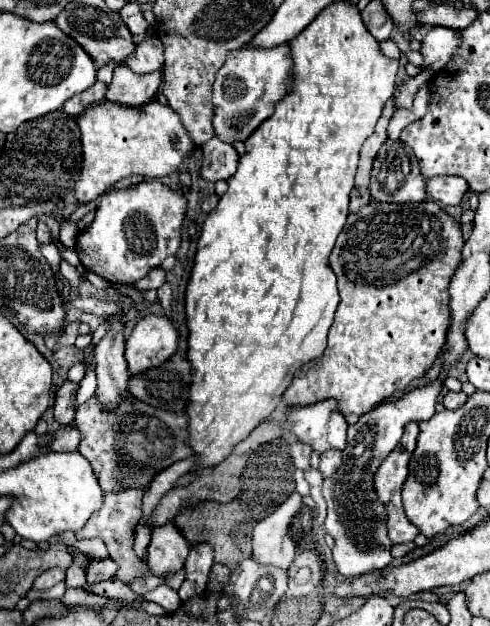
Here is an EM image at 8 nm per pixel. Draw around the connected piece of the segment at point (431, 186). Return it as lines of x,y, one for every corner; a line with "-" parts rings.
439,175
425,181
429,199
441,205
459,205
467,187
469,185
463,181
463,177
457,177
457,175

